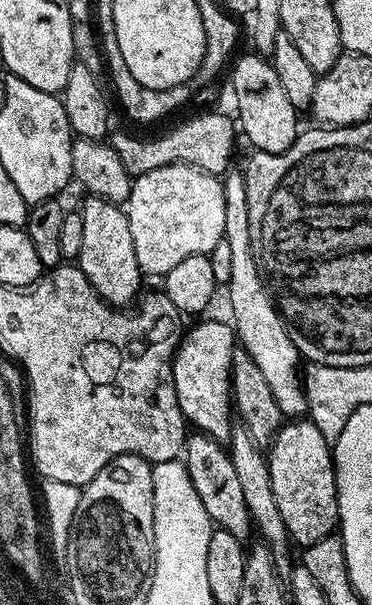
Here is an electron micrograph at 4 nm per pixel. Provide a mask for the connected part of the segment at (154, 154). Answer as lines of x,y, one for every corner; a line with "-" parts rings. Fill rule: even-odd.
202,113
199,117
188,118
183,125
176,126
171,133
166,133
163,137
154,137
151,141
137,141
126,133
115,132
112,144
120,155
120,163
124,163
124,167
131,175
147,173
156,167
179,163
194,165
205,173
222,175
231,168
230,160
234,157
236,125
231,118
230,121
222,113

